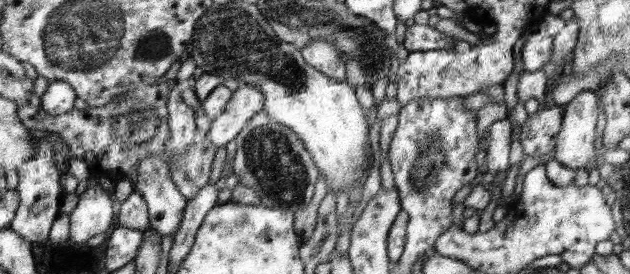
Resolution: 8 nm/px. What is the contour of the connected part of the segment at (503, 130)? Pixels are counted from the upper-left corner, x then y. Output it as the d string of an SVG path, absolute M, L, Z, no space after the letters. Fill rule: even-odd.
M508 118L490 125L490 135L486 139L488 178L495 178L496 175L508 170L511 144L512 128Z

